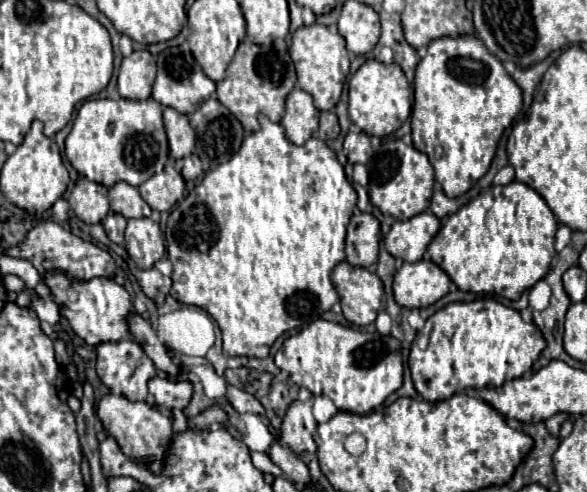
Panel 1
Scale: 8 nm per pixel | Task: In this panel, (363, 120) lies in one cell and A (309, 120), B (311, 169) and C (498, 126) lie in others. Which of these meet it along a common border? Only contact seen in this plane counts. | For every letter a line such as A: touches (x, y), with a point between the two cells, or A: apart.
A: apart
B: apart
C: touches (412, 102)

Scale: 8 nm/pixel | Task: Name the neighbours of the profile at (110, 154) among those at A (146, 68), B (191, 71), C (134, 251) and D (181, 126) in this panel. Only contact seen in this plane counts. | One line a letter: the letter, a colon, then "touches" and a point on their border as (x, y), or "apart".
A: touches (136, 99)
B: touches (156, 100)
C: apart
D: touches (166, 132)

